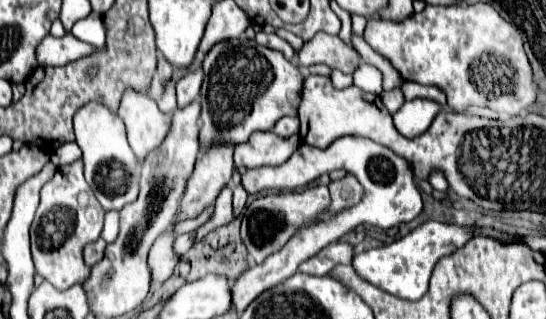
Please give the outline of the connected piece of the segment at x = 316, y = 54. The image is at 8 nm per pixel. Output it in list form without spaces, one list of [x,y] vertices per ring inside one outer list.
[[[320,32],[300,48],[296,58],[298,68],[310,68],[314,64],[326,64],[330,68],[342,70],[344,74],[354,74],[360,64],[360,56],[338,36]]]

